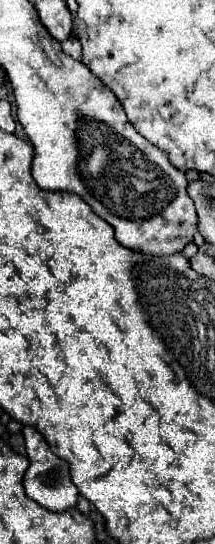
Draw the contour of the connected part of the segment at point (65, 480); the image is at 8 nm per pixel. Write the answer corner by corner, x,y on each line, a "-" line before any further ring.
23,428
23,436
25,436
25,448
27,448
27,458
29,458
29,468
24,476
24,488
27,496
39,502
41,506
49,508
49,510
69,510
75,506
79,492
75,488
75,484
69,480
69,466
63,460
57,460
57,456
53,456
53,452
49,452
49,446
45,444
45,438
35,430
35,428

